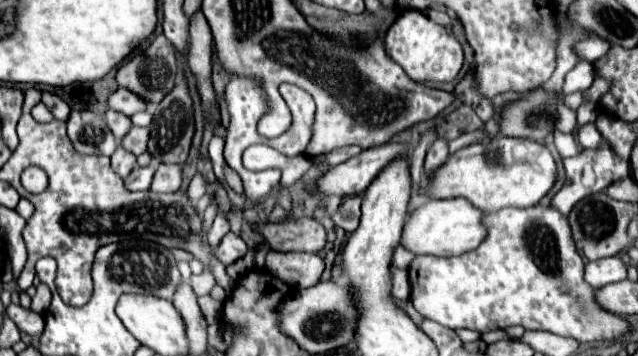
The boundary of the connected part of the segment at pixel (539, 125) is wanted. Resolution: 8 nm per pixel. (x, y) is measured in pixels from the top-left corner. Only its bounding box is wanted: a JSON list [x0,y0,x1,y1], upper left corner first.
[494,88,576,142]

